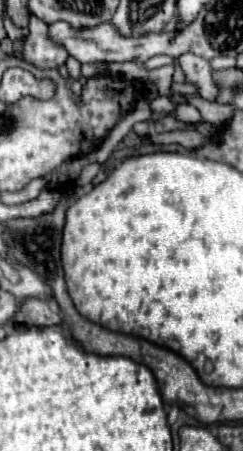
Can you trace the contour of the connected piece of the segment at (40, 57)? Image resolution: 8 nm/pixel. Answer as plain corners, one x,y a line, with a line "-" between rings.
30,18
30,34
24,44
24,60
34,64
42,70
58,70
66,64
66,58
70,56
64,46
56,44
50,34
48,26
44,22
38,22
38,18

